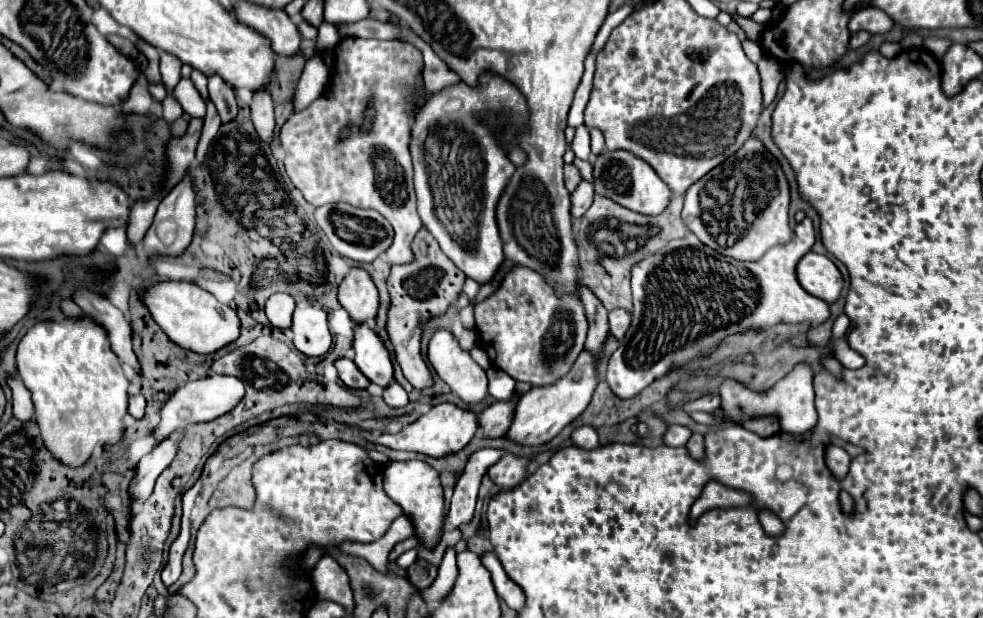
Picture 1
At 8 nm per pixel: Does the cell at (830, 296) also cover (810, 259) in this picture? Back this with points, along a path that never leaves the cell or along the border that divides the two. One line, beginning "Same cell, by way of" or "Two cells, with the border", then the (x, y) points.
Same cell, by way of (830, 292), (820, 279), (803, 264)

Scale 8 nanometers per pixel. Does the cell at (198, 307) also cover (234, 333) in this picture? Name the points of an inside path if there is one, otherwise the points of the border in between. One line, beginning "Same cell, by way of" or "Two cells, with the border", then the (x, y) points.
Same cell, by way of (216, 321)

